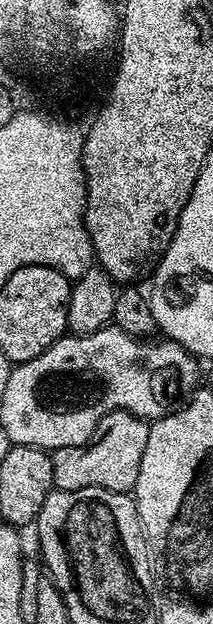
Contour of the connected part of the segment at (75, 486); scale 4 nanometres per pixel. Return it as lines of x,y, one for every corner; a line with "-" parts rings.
114,409
94,427
84,445
51,450
52,484
62,491
78,491
82,487
102,487
131,494
136,487
142,451
146,451
149,422
143,417

